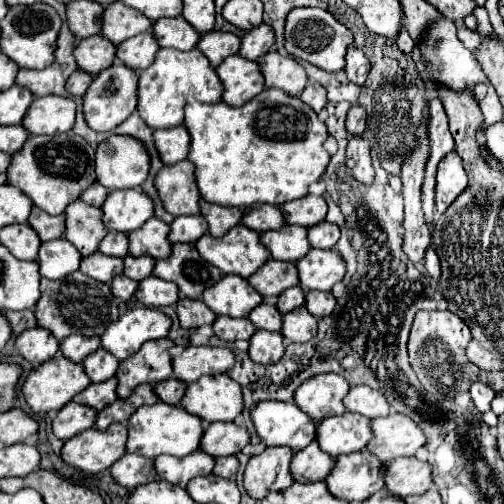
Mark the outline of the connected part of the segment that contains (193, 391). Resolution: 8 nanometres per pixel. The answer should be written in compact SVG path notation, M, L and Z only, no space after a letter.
M227 374L203 376L187 388L181 406L203 418L235 420L243 412L243 390Z

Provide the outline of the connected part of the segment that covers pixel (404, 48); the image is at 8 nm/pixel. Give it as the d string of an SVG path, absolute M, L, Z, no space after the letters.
M401 28L399 36L397 36L397 48L399 48L403 54L407 54L407 56L411 56L411 52L413 52L413 48L415 48L415 42L413 42L413 38L407 34L405 28Z

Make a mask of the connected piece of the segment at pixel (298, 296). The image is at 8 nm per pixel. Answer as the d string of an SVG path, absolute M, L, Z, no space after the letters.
M291 286L287 288L283 294L279 294L279 302L277 302L277 308L287 314L299 306L305 304L305 292L301 290L301 286Z

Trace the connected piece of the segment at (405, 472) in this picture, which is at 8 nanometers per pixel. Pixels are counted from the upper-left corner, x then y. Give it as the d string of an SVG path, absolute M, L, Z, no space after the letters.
M395 458L385 468L385 486L402 499L421 495L431 488L431 464L417 458Z

